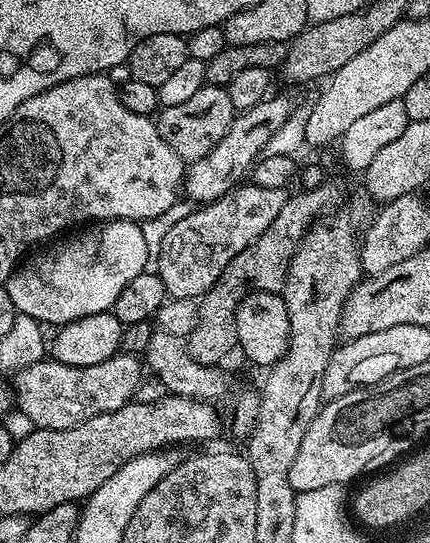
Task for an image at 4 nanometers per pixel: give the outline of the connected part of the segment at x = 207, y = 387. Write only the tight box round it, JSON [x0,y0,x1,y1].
[143,329,259,440]

